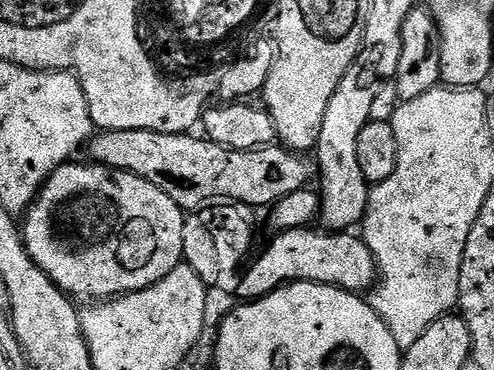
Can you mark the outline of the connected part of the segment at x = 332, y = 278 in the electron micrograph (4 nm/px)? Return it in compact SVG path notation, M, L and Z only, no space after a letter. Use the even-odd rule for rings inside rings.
M303 226L276 232L272 236L274 239L266 245L265 252L253 264L249 263L244 268L245 276L237 283L238 300L262 299L290 281L322 283L354 293L368 292L378 282L377 263L364 238L357 236L356 239L353 233L322 233L313 230L317 229Z

